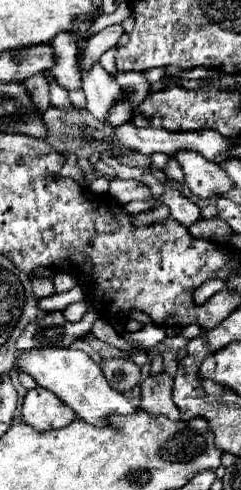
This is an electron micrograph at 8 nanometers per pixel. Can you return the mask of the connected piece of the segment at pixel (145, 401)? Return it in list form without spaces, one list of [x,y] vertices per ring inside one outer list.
[[[162,372],[156,376],[148,376],[142,386],[142,410],[152,416],[168,416],[170,420],[178,420],[180,412],[172,402],[172,384],[174,380]]]

